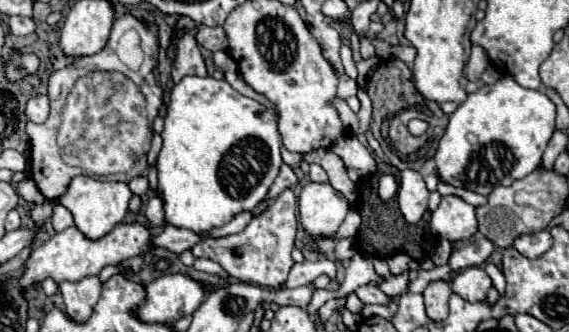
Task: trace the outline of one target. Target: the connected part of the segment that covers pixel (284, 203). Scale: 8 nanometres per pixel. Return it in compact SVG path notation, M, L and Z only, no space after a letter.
M286 188L268 210L264 210L260 216L252 218L252 222L244 228L244 232L224 236L224 238L206 238L198 242L192 248L192 254L196 258L210 258L218 262L232 278L240 282L260 284L268 288L276 288L286 282L290 268L294 266L294 260L290 258L290 252L294 248L294 238L298 230L296 220L296 196L290 188Z

